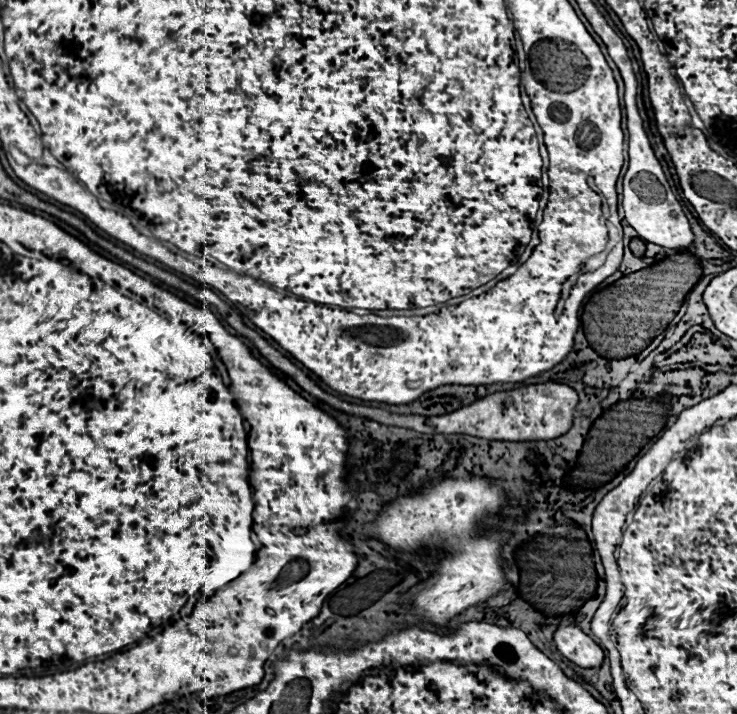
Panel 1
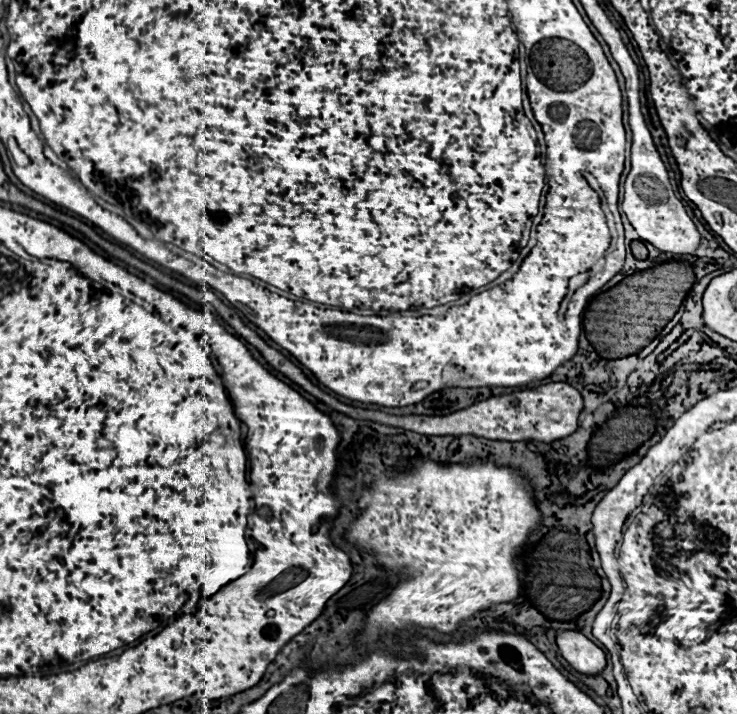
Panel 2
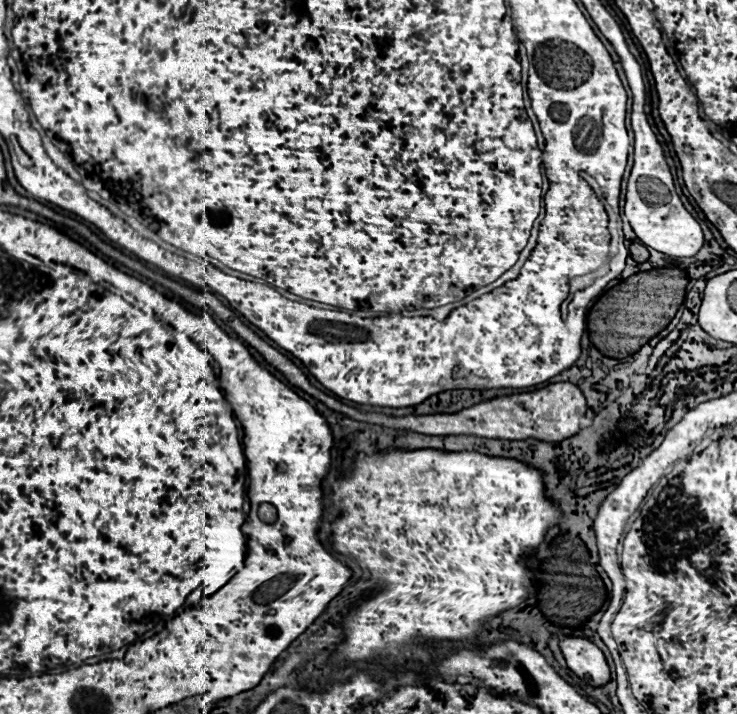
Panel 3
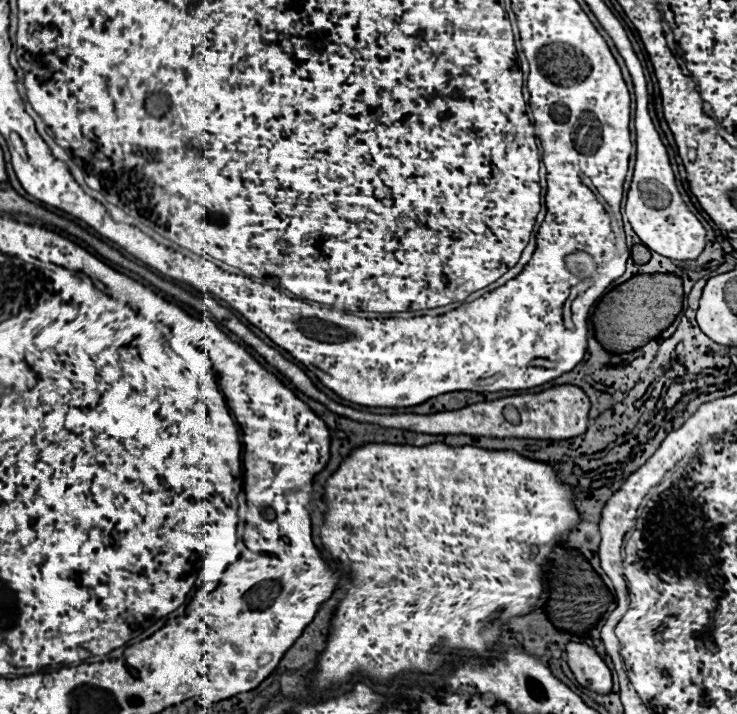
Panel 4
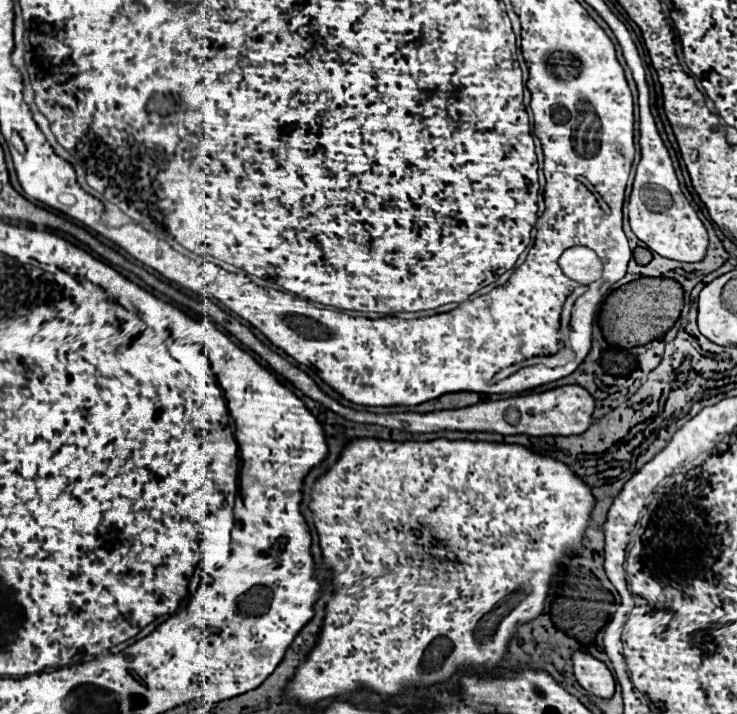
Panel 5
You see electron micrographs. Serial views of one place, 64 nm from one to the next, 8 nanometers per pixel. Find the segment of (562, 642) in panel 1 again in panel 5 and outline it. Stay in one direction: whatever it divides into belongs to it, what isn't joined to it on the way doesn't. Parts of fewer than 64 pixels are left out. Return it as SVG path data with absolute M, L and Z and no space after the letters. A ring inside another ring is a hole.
M576 650L572 654L572 666L576 680L584 690L600 698L612 698L616 684L612 672L606 668L604 662L600 662L598 658L584 650Z

